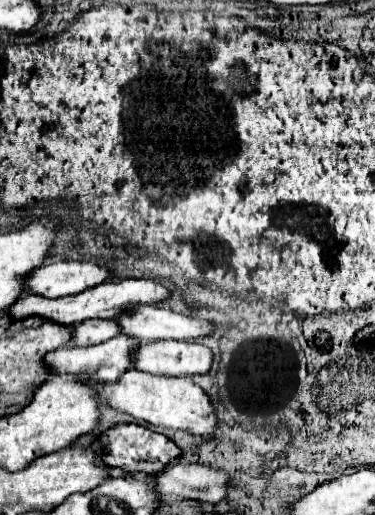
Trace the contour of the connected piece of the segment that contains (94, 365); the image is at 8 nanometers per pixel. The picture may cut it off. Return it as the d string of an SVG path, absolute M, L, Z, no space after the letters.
M116 336L108 342L96 344L96 346L62 346L58 350L52 350L46 354L46 366L50 366L50 374L86 374L90 382L116 382L124 370L132 366L130 352L136 348L136 342L132 342L128 336Z

